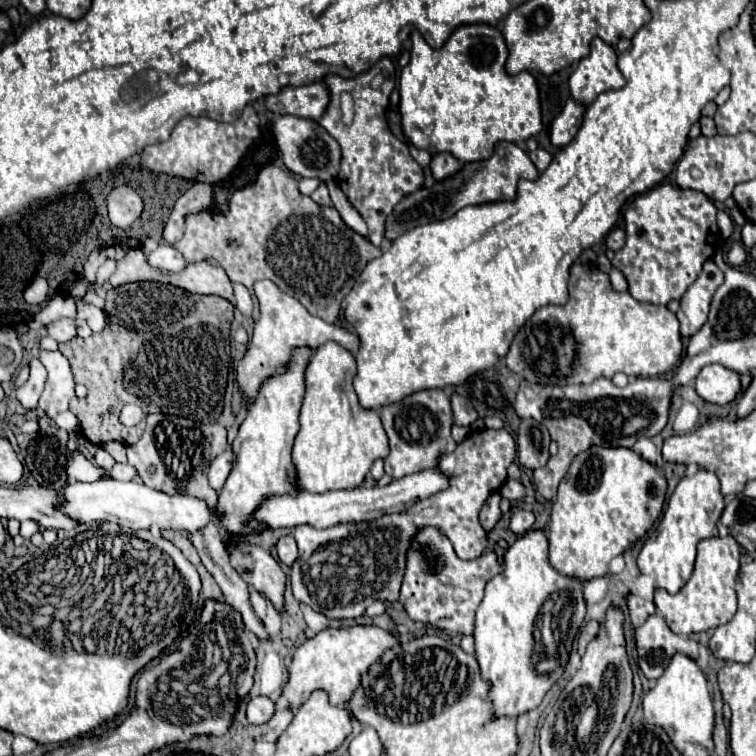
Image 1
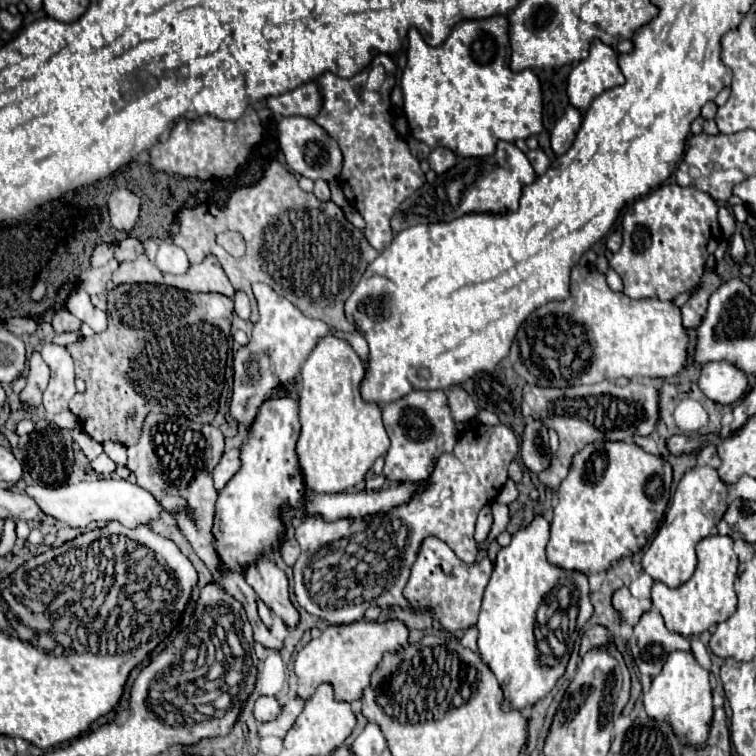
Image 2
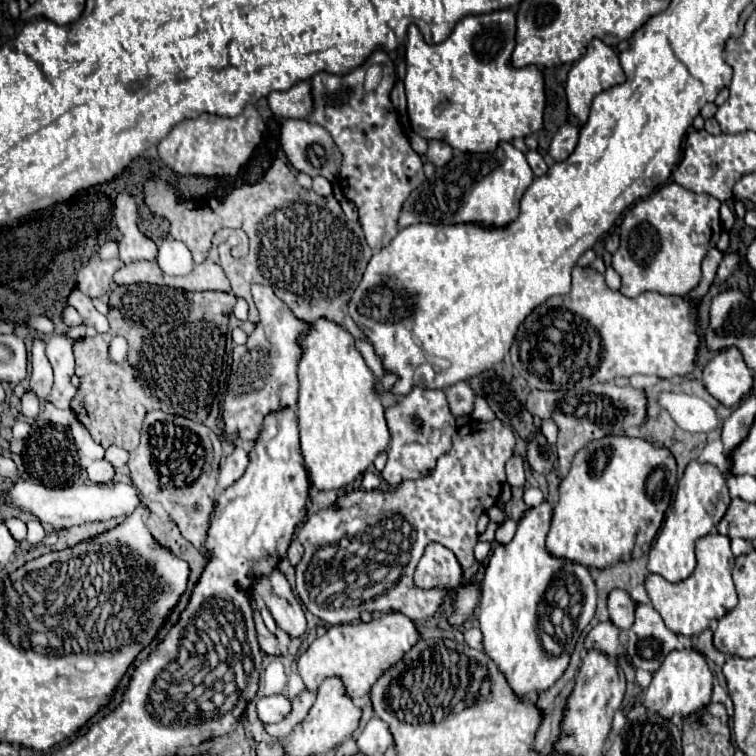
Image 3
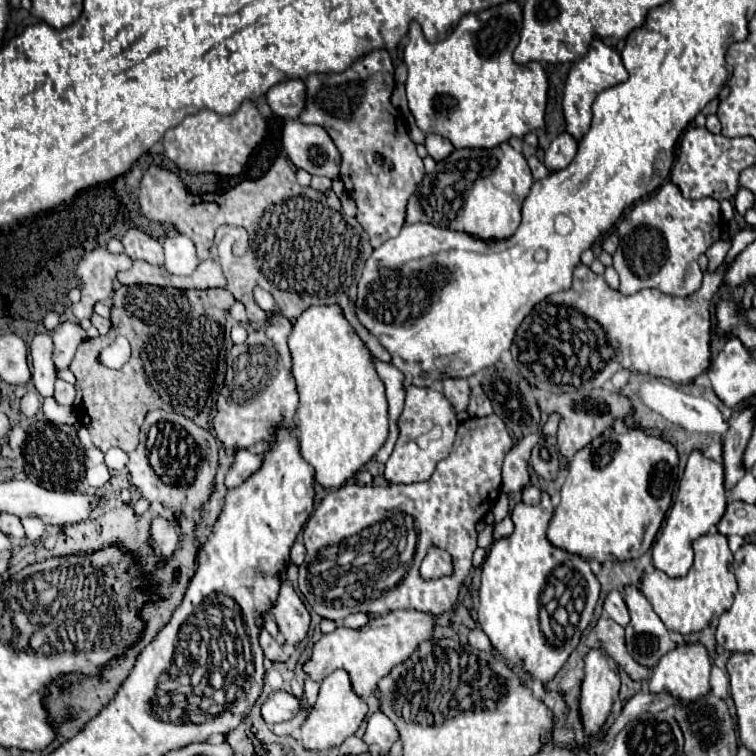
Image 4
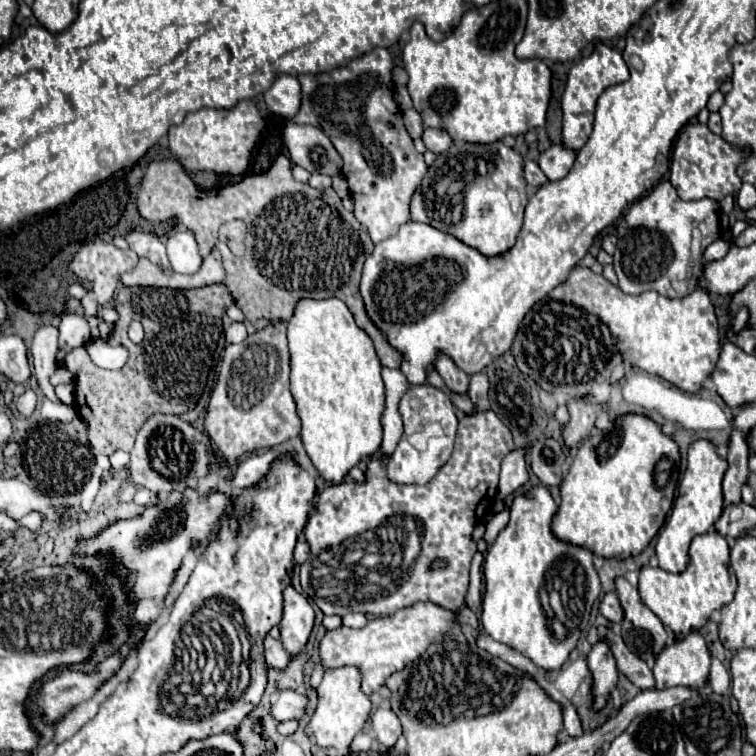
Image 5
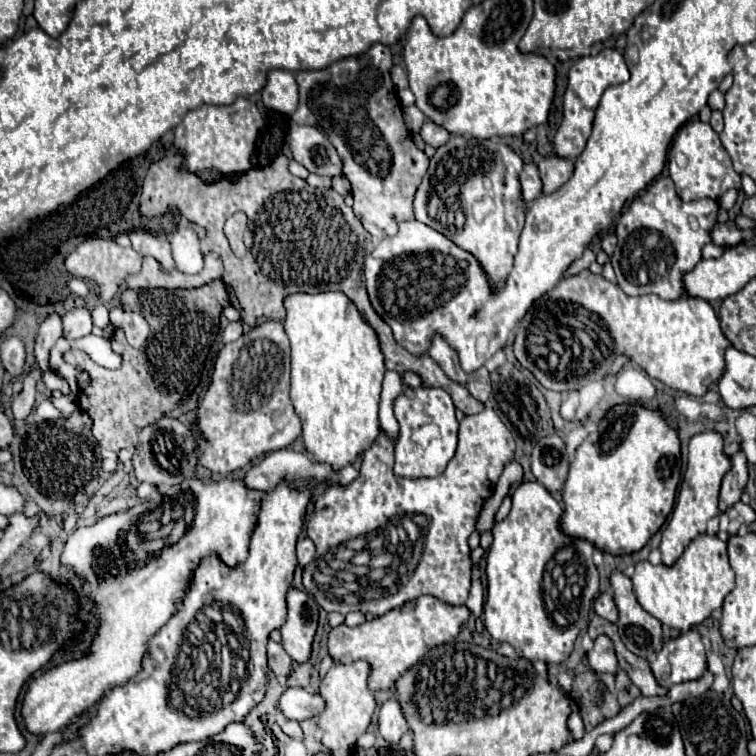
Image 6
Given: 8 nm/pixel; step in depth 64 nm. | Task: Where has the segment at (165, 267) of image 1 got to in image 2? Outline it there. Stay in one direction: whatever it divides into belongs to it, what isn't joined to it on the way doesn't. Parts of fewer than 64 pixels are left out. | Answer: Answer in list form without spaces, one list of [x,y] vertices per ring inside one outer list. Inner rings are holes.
[[[162,240],[154,264],[166,274],[186,274],[190,268],[188,254],[172,240]]]

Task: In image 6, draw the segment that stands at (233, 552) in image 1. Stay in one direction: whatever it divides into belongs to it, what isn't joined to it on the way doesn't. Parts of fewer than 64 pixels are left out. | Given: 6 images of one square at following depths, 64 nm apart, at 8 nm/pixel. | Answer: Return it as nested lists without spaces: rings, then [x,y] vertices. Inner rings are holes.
[[[290,588],[286,602],[288,620],[280,628],[282,646],[294,662],[304,664],[312,656],[312,642],[318,628],[318,604],[314,596],[296,588]]]

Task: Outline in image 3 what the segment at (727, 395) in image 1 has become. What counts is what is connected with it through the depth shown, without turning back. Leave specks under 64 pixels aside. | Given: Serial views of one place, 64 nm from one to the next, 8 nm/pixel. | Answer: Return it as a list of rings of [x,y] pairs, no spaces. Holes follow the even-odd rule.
[[[736,346],[718,352],[718,356],[708,362],[702,376],[706,390],[724,406],[736,406],[754,388],[754,374]]]

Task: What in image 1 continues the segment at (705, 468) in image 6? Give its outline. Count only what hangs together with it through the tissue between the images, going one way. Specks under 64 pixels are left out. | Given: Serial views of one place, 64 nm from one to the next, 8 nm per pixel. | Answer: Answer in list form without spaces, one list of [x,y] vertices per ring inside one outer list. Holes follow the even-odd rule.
[[[702,468],[692,476],[684,476],[670,498],[662,520],[644,540],[644,546],[637,558],[640,572],[652,574],[656,588],[664,588],[670,594],[678,592],[692,576],[696,562],[696,544],[704,538],[714,536],[716,522],[722,516],[724,506],[724,496],[720,492],[720,484],[714,472]]]

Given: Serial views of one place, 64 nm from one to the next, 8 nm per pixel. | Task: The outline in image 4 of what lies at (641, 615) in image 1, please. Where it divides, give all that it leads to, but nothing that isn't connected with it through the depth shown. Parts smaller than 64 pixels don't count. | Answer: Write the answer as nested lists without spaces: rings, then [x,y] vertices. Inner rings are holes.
[[[612,590],[606,600],[604,600],[604,614],[608,618],[612,618],[614,622],[618,622],[620,626],[626,626],[630,622],[630,616],[628,616],[628,608],[622,600],[622,594],[618,590]]]

